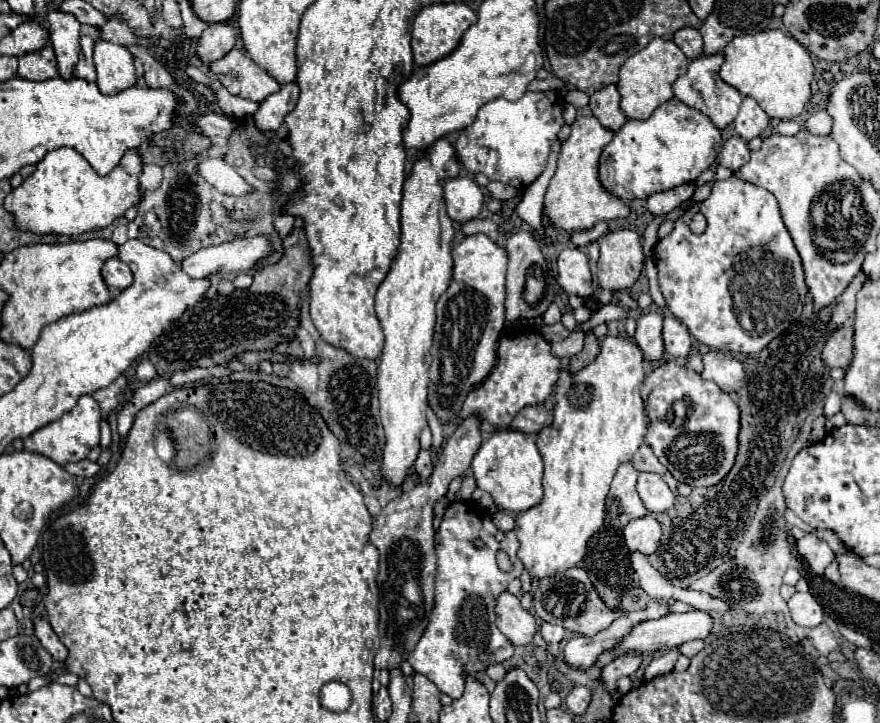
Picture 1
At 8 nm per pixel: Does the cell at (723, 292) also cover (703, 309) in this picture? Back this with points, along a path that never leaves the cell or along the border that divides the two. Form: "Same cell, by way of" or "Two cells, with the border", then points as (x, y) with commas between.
Same cell, by way of (713, 297)

